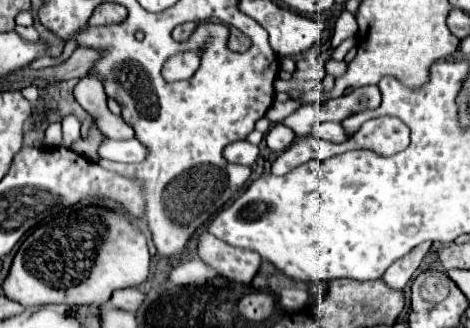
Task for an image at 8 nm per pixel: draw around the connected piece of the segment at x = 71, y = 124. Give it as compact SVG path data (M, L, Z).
M67 116L67 118L63 118L61 124L63 124L63 144L61 146L65 148L65 140L71 142L73 138L79 136L79 134L75 134L75 136L71 134L71 132L79 132L79 120L75 116Z

